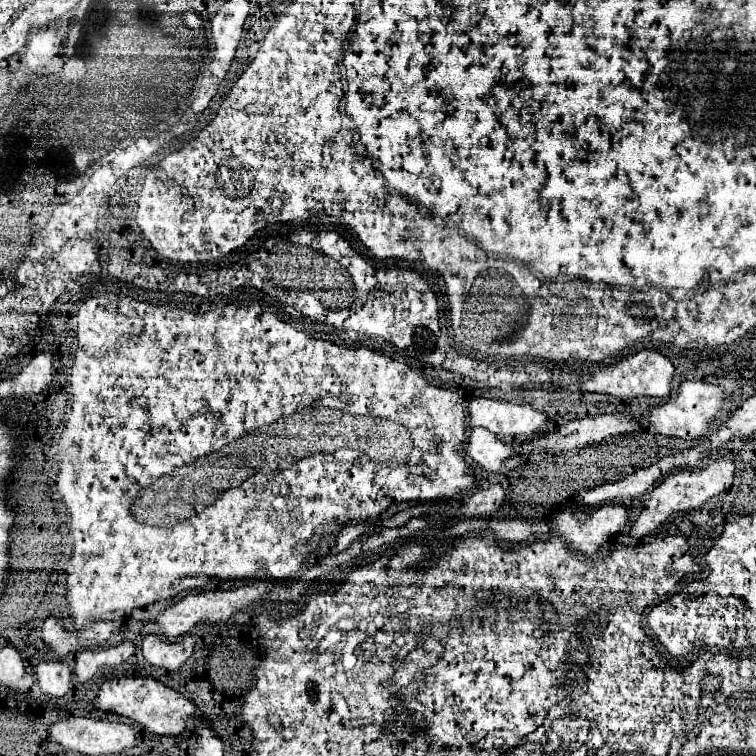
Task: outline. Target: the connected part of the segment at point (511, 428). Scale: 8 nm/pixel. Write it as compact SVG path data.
M474 398L470 402L470 426L486 428L498 438L502 436L536 436L546 432L552 424L548 414L532 406L518 406L488 398Z

